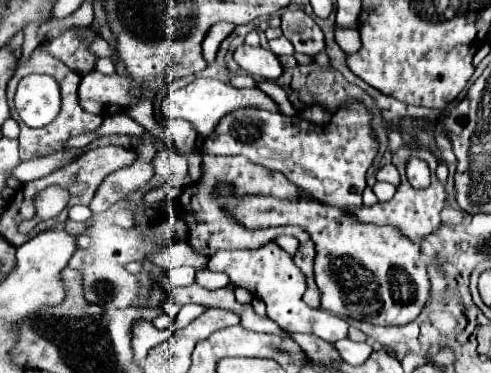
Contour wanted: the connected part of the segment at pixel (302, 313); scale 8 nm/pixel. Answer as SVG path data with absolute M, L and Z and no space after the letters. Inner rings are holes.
M268 242L256 250L220 250L210 258L208 270L228 274L232 286L242 286L252 294L256 294L266 304L268 318L274 320L282 330L314 334L328 342L338 342L348 338L350 324L344 318L326 312L322 308L314 310L302 302L302 294L306 290L304 274L298 270L298 266L294 266L292 256L280 250L276 242Z

